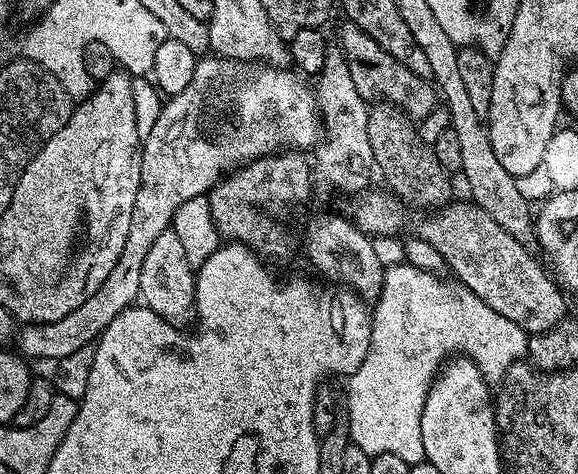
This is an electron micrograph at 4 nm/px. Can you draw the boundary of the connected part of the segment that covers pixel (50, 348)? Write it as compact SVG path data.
M206 55L198 59L195 63L195 70L192 74L192 81L184 91L171 96L169 100L163 104L159 113L159 118L153 124L152 131L148 133L142 143L142 162L140 163L140 191L136 191L136 207L132 207L132 224L128 227L128 239L124 239L124 251L120 251L120 259L116 259L116 267L112 267L112 275L108 275L108 279L104 279L104 283L100 283L100 287L96 287L96 291L88 299L84 299L84 303L80 303L80 307L76 307L76 311L68 311L68 315L64 315L64 319L60 319L56 323L44 323L43 325L23 324L17 330L16 346L17 352L23 358L39 357L42 361L51 361L57 363L62 361L68 355L72 355L75 351L80 351L80 347L94 345L98 338L102 336L102 332L108 327L108 323L112 323L112 319L116 319L120 315L120 311L129 308L135 304L140 297L140 267L144 267L144 258L148 255L149 248L152 247L153 240L156 235L160 235L164 230L171 228L174 223L174 216L180 207L180 203L188 203L188 199L193 197L204 197L209 194L210 190L222 180L224 175L229 175L235 169L247 165L250 161L259 161L261 157L273 157L275 153L283 151L310 151L319 144L320 138L324 133L324 122L321 113L318 112L318 98L315 90L306 86L307 78L299 75L293 68L279 67L277 65L268 65L265 63L251 63L249 61L227 61L225 57L217 55Z

